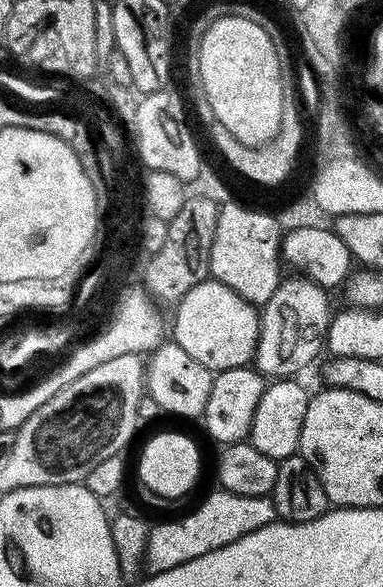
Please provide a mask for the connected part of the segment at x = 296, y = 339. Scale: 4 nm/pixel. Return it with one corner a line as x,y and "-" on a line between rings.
303,275
291,276
283,278
259,314
253,362
259,373
272,379
297,376
317,357
332,318
327,290

